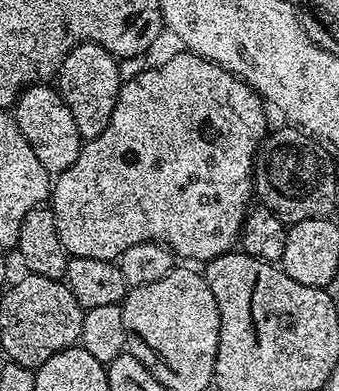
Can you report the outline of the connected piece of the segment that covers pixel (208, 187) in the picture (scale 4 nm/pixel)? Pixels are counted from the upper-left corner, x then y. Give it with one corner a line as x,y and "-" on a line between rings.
181,52
174,54
167,62
159,66
150,66
139,74
134,74
123,81
119,88
119,96
115,108
112,109
111,120
104,132
83,145
80,156
76,156
76,164
52,182
52,209
56,220
56,232
60,232
60,244
64,244
67,255
76,258
95,258
96,260
116,260
124,252
124,248
132,248
132,244
159,242
167,246
179,259
191,258
194,262
205,264
216,256
229,254
239,245
242,233
242,222
252,206
254,194
254,158
258,155
258,147
265,140
267,103
247,82
228,72
220,64
202,58
198,54

